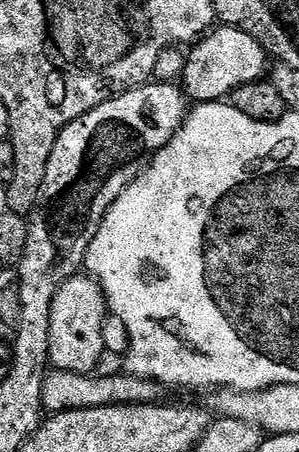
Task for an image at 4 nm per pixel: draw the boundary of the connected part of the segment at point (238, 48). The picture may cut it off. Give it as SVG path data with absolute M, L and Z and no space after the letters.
M216 26L198 40L190 51L183 67L181 87L186 98L195 103L218 102L230 96L238 87L262 80L269 67L269 55L263 44L238 27Z

